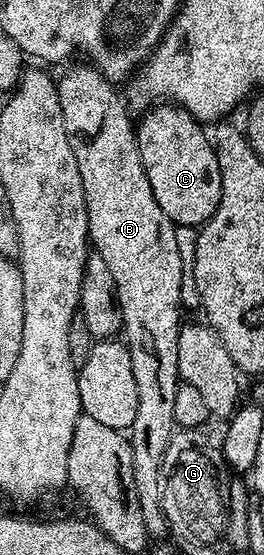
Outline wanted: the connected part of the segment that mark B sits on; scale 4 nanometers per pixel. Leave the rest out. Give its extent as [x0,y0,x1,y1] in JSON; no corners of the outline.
[58,63,182,538]

